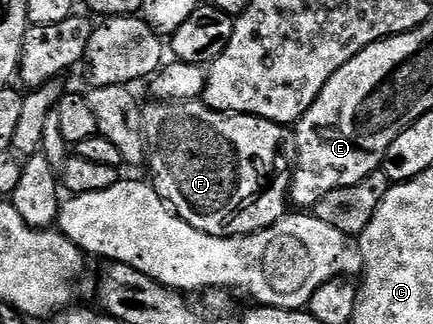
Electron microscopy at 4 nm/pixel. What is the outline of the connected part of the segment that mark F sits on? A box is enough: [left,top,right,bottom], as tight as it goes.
[142,100,296,238]

